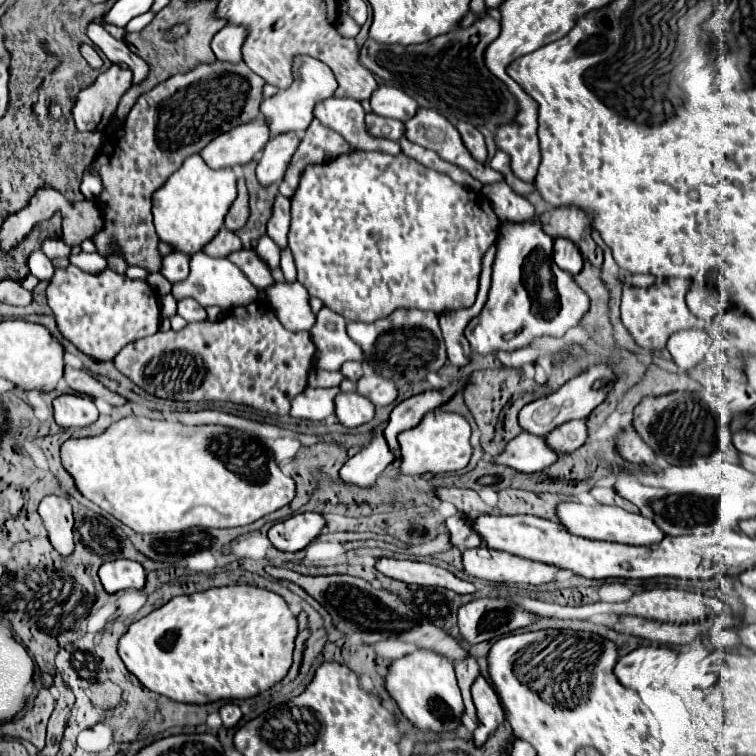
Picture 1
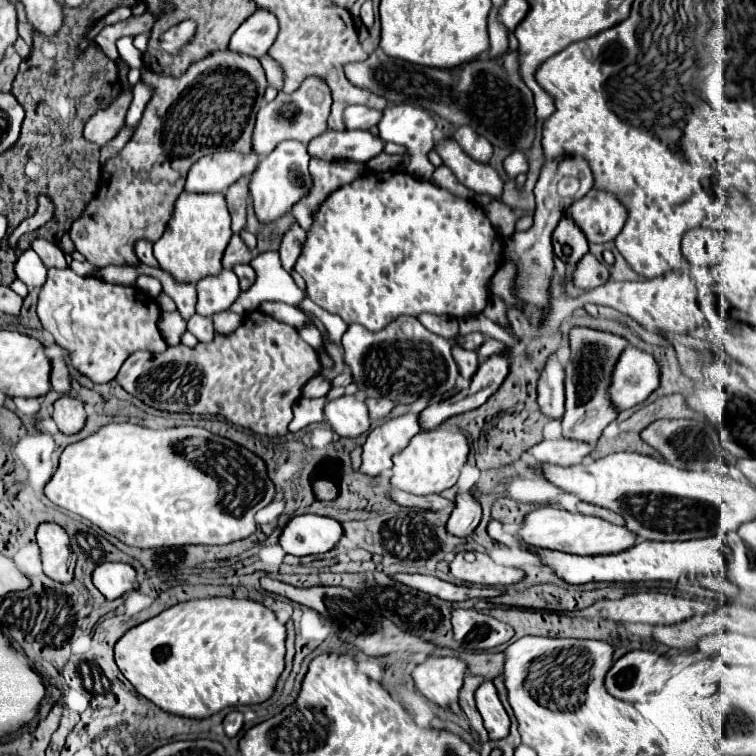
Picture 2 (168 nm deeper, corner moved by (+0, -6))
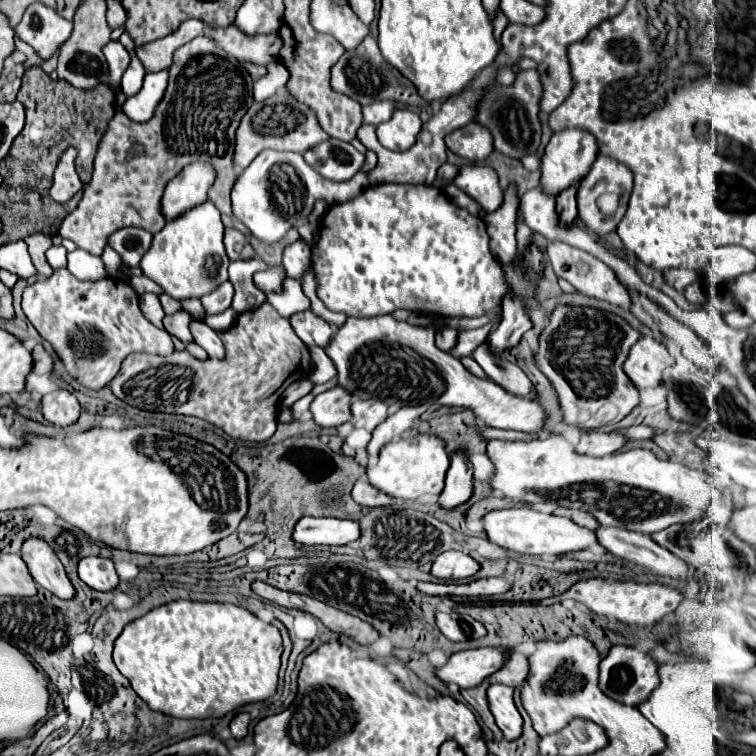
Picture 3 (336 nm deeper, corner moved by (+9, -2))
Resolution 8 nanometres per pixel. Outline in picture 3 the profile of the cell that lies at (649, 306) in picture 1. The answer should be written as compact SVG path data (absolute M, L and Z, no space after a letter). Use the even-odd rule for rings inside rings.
M671 268L671 270L663 272L663 278L677 292L683 292L689 284L693 284L697 280L697 274L693 270L687 270L687 268Z

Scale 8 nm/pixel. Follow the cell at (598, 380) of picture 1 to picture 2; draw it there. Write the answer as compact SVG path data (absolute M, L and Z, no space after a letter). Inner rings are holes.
M628 346L612 374L610 396L618 410L642 404L660 386L660 364L636 346Z

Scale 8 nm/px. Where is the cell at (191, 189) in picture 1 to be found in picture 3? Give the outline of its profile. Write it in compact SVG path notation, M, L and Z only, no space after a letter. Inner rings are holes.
M205 200L203 204L169 220L161 232L153 234L151 248L141 258L139 266L147 278L157 282L165 294L175 300L201 298L223 284L227 280L229 258L223 248L221 214L213 202Z

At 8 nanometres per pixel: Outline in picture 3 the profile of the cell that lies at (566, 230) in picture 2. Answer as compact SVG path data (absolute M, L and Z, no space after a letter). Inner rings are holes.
M575 184L575 188L567 188L567 192L561 192L561 194L557 196L557 216L559 216L559 220L561 220L563 226L571 226L571 224L577 222L577 202L575 202L575 192L577 192L577 184Z

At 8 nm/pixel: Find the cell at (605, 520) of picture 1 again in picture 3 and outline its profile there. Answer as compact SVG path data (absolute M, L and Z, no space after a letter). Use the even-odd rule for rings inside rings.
M527 506L493 510L483 518L483 522L485 522L485 532L487 532L489 542L501 548L519 552L519 554L529 554L529 556L559 556L563 552L585 550L597 544L597 536L593 530L583 528L569 518L555 516L555 514L543 514Z

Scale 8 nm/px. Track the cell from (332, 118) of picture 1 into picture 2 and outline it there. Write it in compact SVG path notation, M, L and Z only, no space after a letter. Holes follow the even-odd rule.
M348 106L344 110L344 122L348 130L370 130L380 122L380 116L380 110L372 110L366 106Z

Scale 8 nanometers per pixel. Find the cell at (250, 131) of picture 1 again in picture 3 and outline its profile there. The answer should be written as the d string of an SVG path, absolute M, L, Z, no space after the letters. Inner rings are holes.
M193 162L185 166L165 188L161 208L167 220L177 218L185 210L207 200L207 192L217 178L217 170L213 164Z

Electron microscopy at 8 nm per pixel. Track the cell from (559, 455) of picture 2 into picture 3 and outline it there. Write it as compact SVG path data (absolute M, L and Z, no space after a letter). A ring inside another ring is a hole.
M595 430L591 434L581 436L579 444L575 446L575 452L583 454L583 456L607 456L607 454L613 454L615 450L619 450L625 442L627 442L627 438L623 438L619 434Z

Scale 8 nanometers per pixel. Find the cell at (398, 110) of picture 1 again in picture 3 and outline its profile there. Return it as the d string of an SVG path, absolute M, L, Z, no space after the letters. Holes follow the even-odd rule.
M405 108L393 112L391 120L377 126L379 142L389 150L409 150L421 132L421 118Z

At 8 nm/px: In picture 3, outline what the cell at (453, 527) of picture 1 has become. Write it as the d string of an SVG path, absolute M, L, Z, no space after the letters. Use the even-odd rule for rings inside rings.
M457 452L451 456L445 490L441 492L439 504L445 510L453 510L465 504L471 496L473 496L473 466L465 454Z

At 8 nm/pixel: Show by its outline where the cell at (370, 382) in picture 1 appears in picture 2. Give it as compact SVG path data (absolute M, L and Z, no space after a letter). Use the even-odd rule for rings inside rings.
M368 398L366 406L368 406L370 420L378 422L378 420L382 420L394 408L394 402L388 400L388 398Z

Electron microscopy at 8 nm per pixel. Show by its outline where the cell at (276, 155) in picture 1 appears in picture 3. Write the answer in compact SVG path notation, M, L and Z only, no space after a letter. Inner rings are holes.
M267 148L239 174L231 192L233 216L239 218L255 238L271 244L283 238L295 222L305 220L315 200L323 198L327 200L327 204L341 204L355 198L367 186L369 180L365 172L357 172L351 180L345 182L333 182L311 170L299 152L281 152Z

